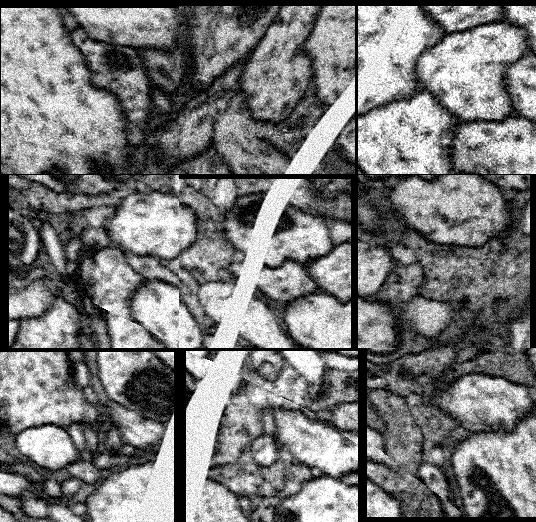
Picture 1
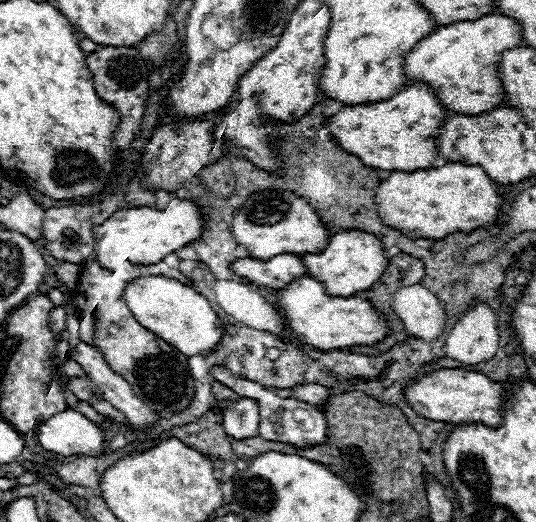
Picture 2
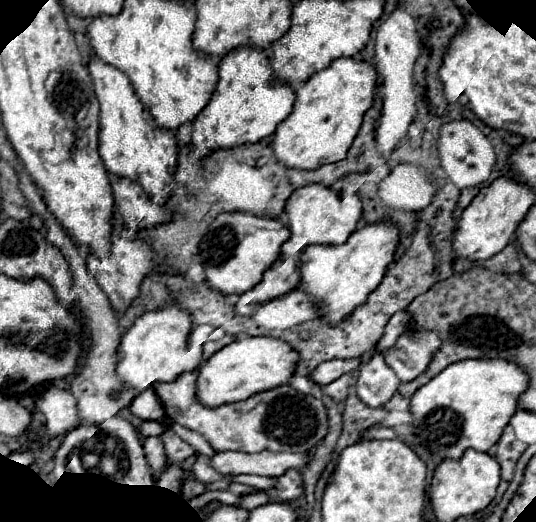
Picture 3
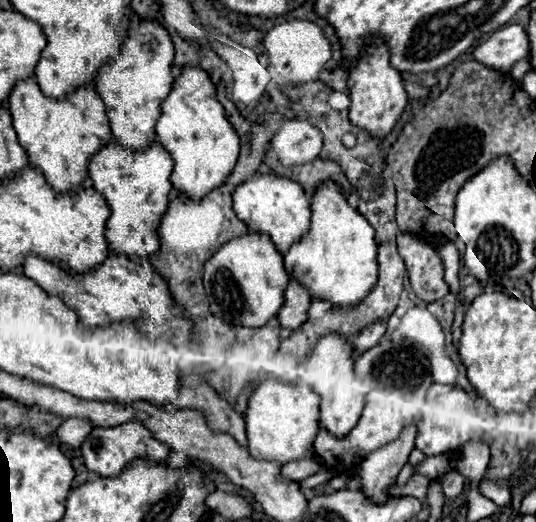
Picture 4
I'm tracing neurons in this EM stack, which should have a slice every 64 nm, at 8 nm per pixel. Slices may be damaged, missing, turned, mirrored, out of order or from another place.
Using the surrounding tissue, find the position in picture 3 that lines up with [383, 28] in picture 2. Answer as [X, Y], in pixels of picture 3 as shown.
[165, 36]

